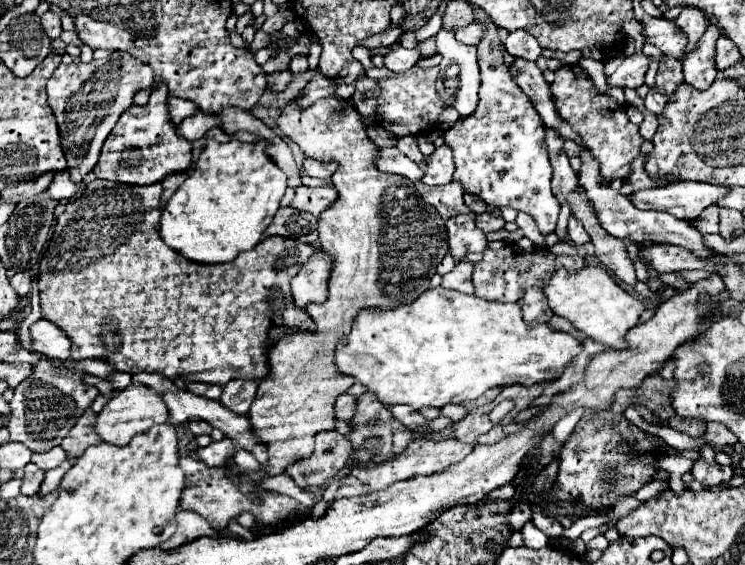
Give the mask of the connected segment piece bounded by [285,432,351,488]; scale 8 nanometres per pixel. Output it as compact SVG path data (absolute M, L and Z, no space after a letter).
M321 432L314 437L315 448L309 458L301 458L293 464L289 464L289 470L285 470L297 486L309 488L309 486L323 486L327 484L349 460L351 460L351 444L345 436L337 432Z

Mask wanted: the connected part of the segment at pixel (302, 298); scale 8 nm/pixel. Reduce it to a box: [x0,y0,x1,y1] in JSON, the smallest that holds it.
[291,244,331,310]

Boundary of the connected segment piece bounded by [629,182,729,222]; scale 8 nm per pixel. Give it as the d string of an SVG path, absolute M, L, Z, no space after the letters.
M675 182L659 188L637 190L629 200L641 210L661 210L691 222L703 208L717 202L717 198L723 198L727 192L727 186L713 186L707 182Z

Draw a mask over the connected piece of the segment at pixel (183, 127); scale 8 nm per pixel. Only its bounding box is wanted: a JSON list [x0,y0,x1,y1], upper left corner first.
[177,112,219,140]

